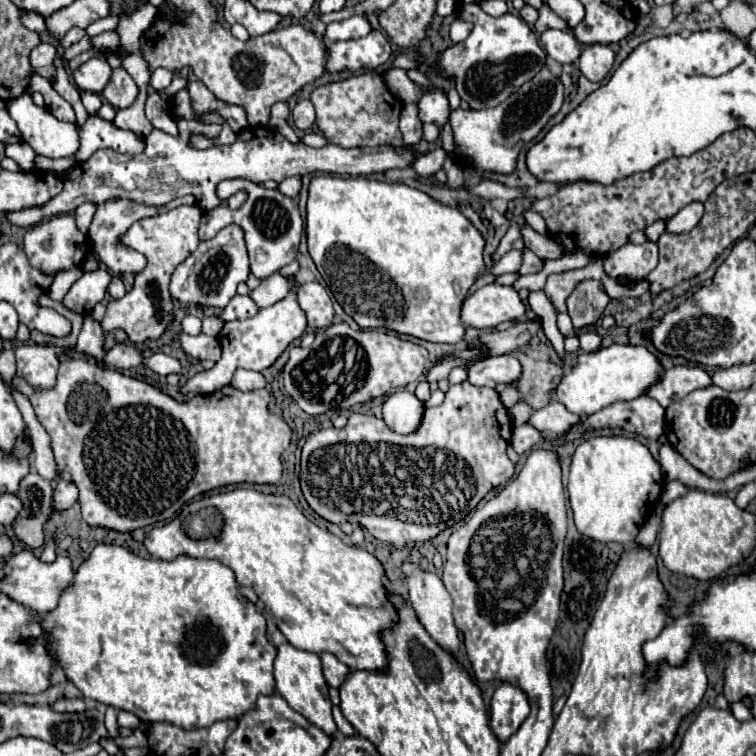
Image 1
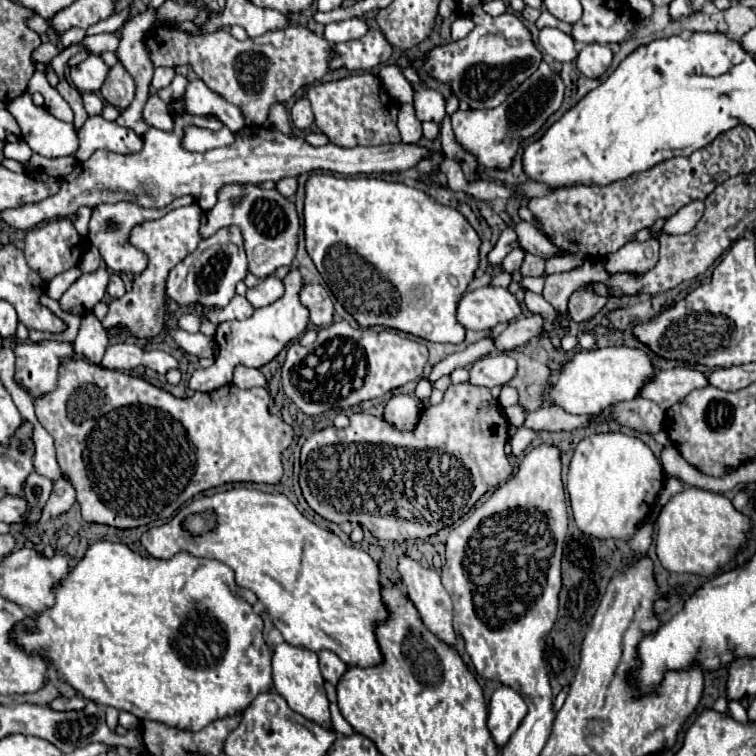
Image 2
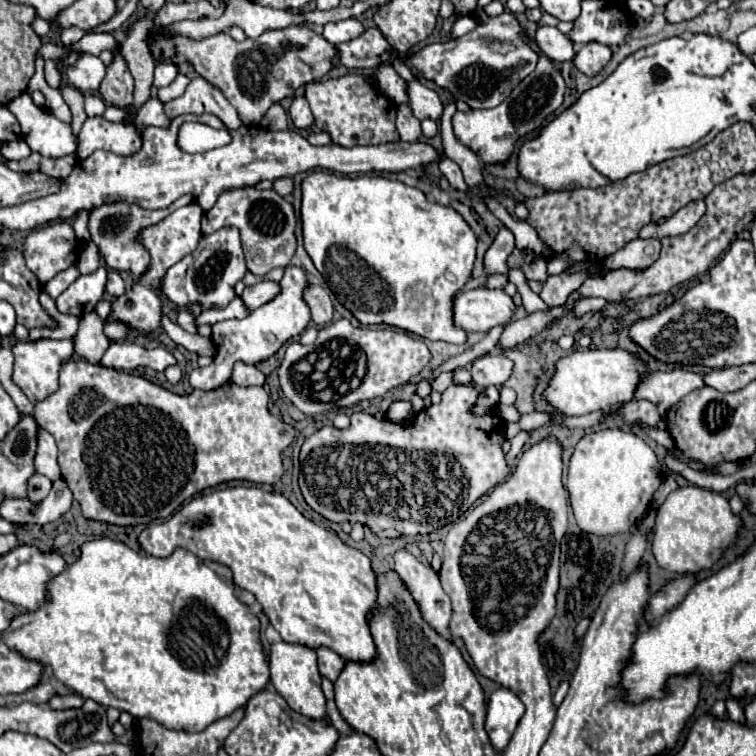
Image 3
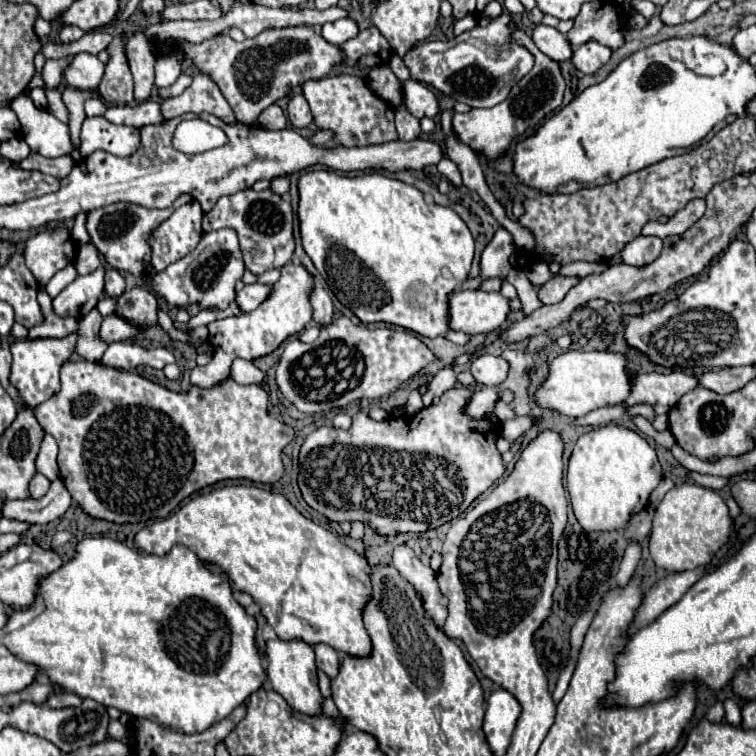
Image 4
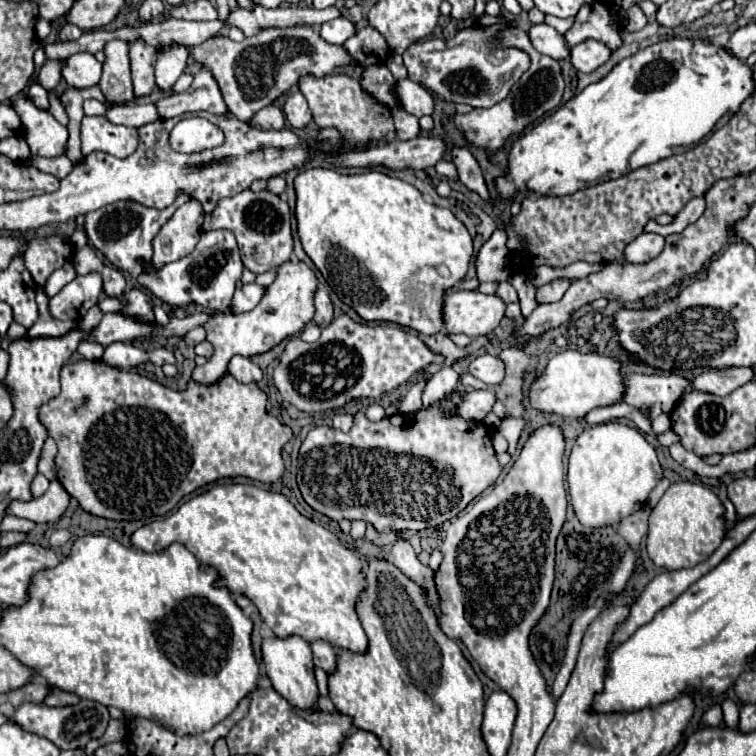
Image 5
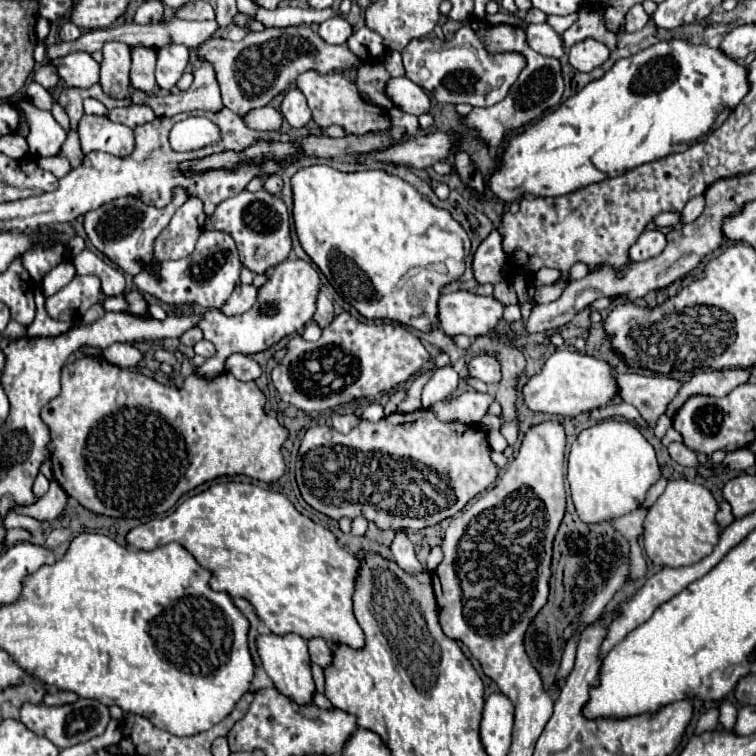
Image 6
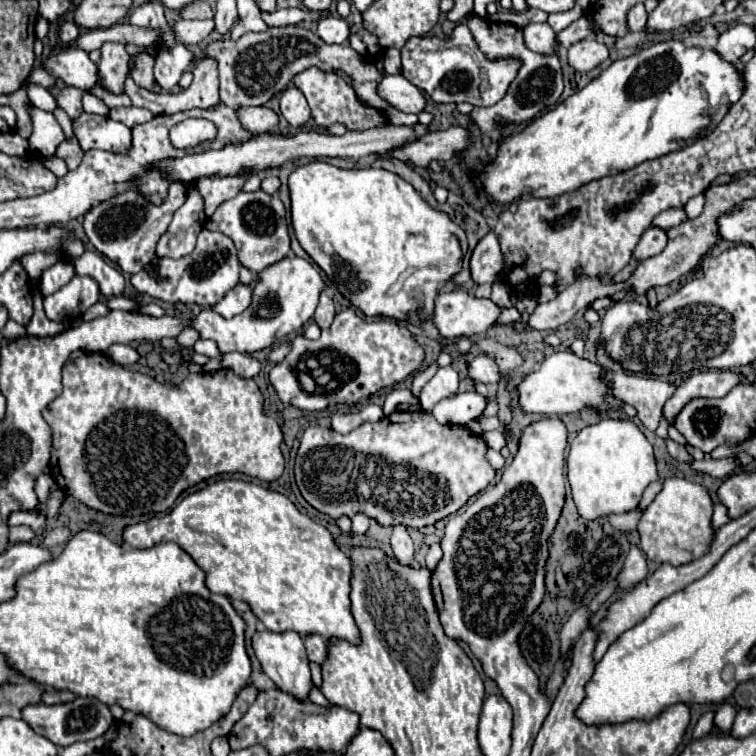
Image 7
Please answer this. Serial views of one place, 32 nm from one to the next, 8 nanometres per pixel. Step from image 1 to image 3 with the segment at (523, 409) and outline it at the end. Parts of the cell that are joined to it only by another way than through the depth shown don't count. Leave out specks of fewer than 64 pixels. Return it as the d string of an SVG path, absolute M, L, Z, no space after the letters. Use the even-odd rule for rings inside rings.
M498 402L496 412L500 412L500 418L506 420L506 422L518 422L520 420L520 414L518 414L518 410L514 406L504 406L504 404Z

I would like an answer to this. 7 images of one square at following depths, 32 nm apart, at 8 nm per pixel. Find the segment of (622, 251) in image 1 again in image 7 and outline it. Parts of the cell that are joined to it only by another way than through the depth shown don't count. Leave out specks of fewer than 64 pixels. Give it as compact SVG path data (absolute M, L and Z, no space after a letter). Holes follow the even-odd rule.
M650 226L650 228L642 234L642 238L640 238L640 242L638 242L636 250L634 250L634 258L646 260L646 258L650 258L650 256L660 254L660 252L664 250L664 246L666 246L666 240L668 240L668 238L666 238L666 232L664 232L662 228Z

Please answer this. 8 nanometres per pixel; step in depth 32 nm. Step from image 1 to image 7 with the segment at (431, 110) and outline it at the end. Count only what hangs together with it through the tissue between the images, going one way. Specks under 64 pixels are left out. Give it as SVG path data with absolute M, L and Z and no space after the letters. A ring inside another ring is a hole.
M384 72L384 80L380 80L380 88L376 88L376 92L380 92L380 98L388 100L392 108L402 112L420 114L426 106L424 94L400 74L392 76Z

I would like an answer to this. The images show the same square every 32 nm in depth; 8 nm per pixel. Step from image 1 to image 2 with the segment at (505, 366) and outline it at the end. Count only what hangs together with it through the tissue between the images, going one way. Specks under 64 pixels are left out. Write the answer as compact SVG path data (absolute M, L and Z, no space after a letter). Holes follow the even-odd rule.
M508 354L484 356L476 360L470 368L470 384L476 386L502 386L516 374L516 362Z

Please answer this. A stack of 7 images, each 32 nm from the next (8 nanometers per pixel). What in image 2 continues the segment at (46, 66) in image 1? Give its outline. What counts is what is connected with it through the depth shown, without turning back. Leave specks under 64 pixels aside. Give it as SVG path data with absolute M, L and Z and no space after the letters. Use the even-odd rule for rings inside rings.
M42 44L36 52L34 52L34 62L50 62L54 56L58 56L58 48L54 44Z

